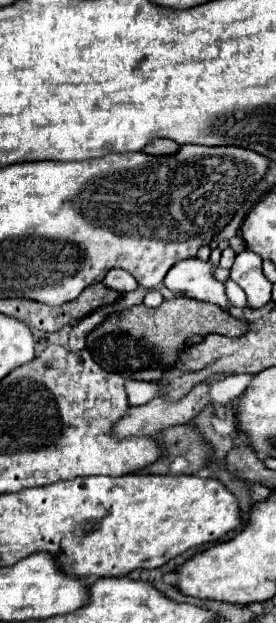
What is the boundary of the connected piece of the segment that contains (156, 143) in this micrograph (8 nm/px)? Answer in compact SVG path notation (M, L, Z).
M152 140L152 142L144 148L144 152L146 152L146 154L160 156L160 154L174 154L178 148L180 148L180 146L178 146L176 142L172 142L172 140Z

